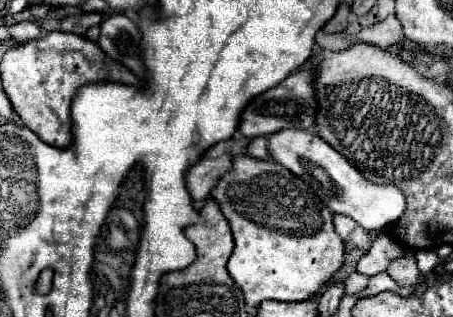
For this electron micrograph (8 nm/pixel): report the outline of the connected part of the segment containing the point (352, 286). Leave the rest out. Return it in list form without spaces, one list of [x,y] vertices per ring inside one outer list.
[[[357,272],[351,274],[351,276],[345,280],[345,288],[343,288],[345,292],[343,292],[343,294],[347,296],[347,294],[357,294],[357,292],[361,292],[361,290],[367,286],[367,280],[369,280],[367,276],[361,276],[361,274],[357,274]]]

